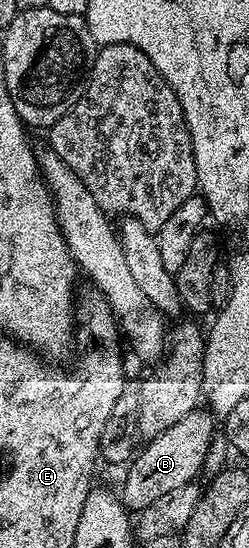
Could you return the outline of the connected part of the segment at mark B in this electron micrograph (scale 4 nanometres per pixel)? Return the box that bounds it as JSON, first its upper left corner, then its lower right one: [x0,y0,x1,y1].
[122,410,218,510]

